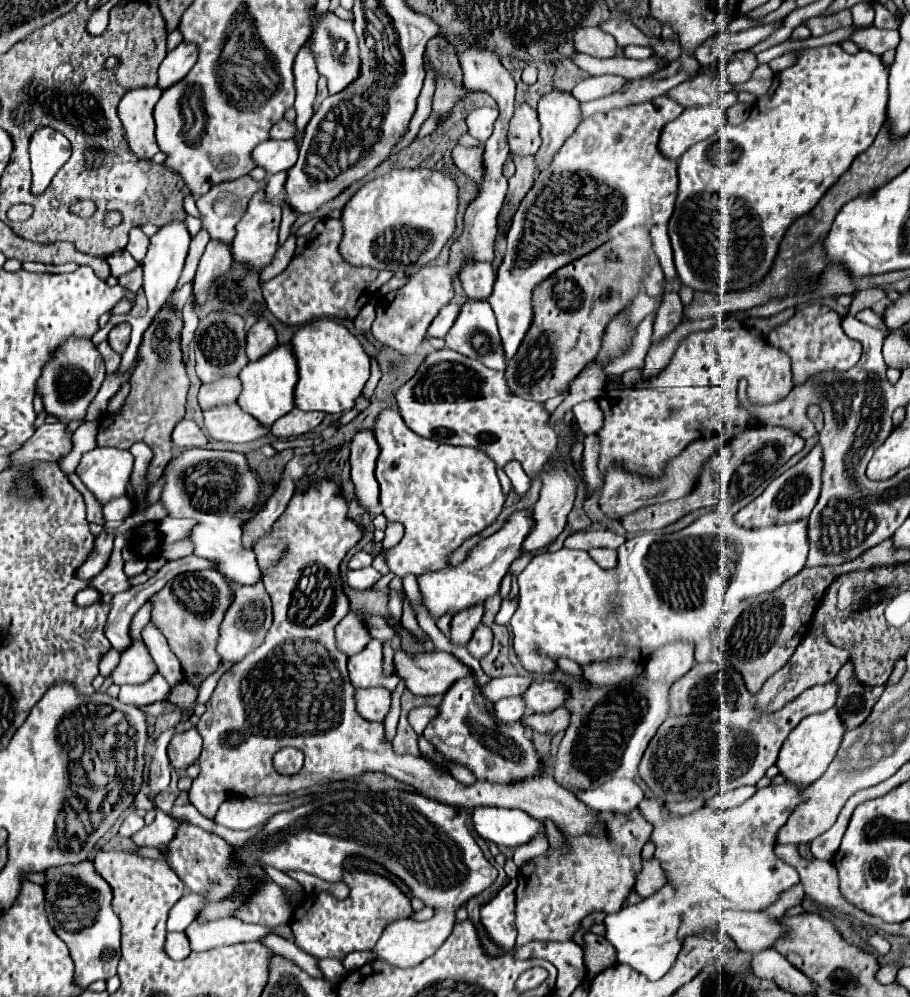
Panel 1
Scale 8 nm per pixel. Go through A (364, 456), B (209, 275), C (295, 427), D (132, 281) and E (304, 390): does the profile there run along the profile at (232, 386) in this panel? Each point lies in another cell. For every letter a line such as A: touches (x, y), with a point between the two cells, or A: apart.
A: apart
B: apart
C: apart
D: apart
E: apart

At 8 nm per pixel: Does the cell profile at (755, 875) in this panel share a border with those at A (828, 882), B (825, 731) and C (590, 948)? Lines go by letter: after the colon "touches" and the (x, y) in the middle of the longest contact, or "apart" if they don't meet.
A: touches (786, 862)
B: touches (796, 784)
C: touches (613, 946)

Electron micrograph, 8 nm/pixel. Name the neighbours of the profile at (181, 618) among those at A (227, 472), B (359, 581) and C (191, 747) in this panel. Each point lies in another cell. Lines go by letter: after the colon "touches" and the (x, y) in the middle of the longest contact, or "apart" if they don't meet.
A: touches (223, 577)
B: apart
C: apart

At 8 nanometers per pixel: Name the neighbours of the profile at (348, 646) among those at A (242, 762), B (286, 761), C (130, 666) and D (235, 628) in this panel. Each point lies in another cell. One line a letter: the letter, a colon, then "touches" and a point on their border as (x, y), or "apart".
A: touches (335, 635)
B: apart
C: apart
D: apart

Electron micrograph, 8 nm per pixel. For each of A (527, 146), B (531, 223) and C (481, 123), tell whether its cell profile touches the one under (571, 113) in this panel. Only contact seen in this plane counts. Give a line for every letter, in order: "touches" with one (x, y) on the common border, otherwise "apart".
A: touches (539, 131)
B: touches (560, 146)
C: apart

